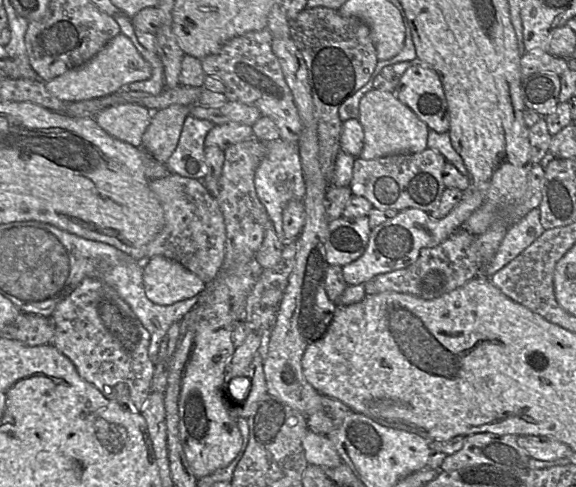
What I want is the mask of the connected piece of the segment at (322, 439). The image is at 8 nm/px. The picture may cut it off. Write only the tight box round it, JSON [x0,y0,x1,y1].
[303,430,342,468]

